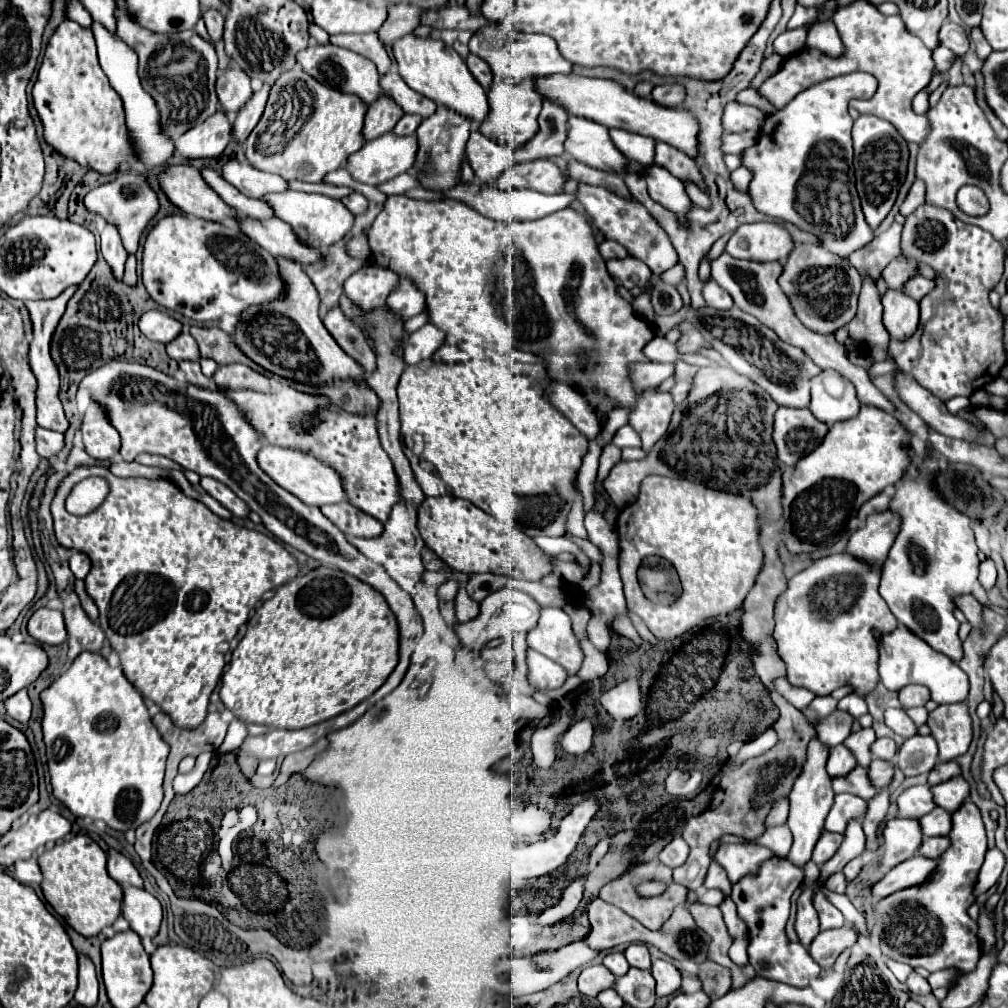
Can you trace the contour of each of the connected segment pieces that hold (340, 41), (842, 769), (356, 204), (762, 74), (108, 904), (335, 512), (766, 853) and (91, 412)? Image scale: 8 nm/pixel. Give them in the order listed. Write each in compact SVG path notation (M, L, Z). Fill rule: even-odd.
M343 34L343 36L331 36L331 44L347 48L351 52L363 54L365 58L369 58L371 62L375 62L379 74L387 74L387 70L391 68L391 58L387 54L387 50L383 48L383 44L379 42L377 34Z
M843 744L835 746L831 752L829 752L829 760L827 760L827 772L831 778L835 776L843 776L847 774L849 770L853 770L857 766L857 760L853 756L853 752L849 748L845 748Z
M349 194L341 200L353 214L363 214L369 206L369 200L363 196L363 194Z
M773 54L773 56L769 56L769 58L765 58L763 62L761 62L761 68L759 68L759 72L755 74L755 78L751 80L751 84L749 84L749 88L759 88L767 78L771 78L773 74L777 74L777 70L781 68L781 64L783 64L783 56L779 56L779 54Z
M73 836L53 848L45 850L39 858L39 868L43 874L41 890L45 900L53 910L67 920L67 924L81 936L97 936L105 926L111 926L121 914L121 886L109 878L105 868L105 852L89 836Z
M349 502L329 504L323 506L321 512L345 534L345 536L361 536L361 538L375 538L383 532L383 524L373 516L365 514L363 510L351 506Z
M721 844L717 854L713 856L717 864L721 864L731 880L735 884L739 878L743 878L749 872L757 872L759 862L771 858L773 852L765 846L755 844Z
M95 402L85 412L81 434L83 434L85 450L91 458L95 458L97 462L107 462L117 458L121 448L119 434L107 422L105 410L101 406L95 406Z

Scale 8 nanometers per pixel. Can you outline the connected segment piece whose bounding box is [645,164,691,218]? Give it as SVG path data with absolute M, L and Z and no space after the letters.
M653 164L645 168L645 180L655 202L671 208L671 212L679 214L679 218L685 218L687 210L691 208L691 200L685 194L683 182L679 178L669 174L669 170L665 170L663 166Z

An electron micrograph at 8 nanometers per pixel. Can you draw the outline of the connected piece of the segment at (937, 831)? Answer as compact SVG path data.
M933 808L929 814L919 818L923 836L947 836L951 830L951 814L941 808Z

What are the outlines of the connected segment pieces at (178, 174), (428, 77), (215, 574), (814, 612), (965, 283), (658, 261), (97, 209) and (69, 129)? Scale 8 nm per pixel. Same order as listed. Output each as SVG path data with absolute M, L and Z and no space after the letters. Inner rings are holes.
M169 166L165 174L159 176L159 182L167 198L185 214L213 222L239 222L243 218L241 212L237 212L233 206L227 206L223 198L219 198L219 194L193 166Z
M407 34L403 40L393 44L393 54L399 66L399 74L405 80L405 84L423 94L425 98L461 114L473 124L483 124L487 114L489 114L489 102L487 102L487 92L483 86L471 76L467 70L467 64L459 58L459 54L445 46L439 40L429 40L429 38L415 38Z
M81 466L77 468L75 472L71 472L63 482L61 486L57 488L57 496L53 498L53 504L51 504L51 512L53 512L53 522L55 522L55 536L59 540L59 544L63 544L65 548L75 548L75 550L81 550L85 554L89 554L91 558L91 572L89 576L85 578L85 586L87 586L87 592L89 596L95 600L97 608L99 608L99 624L105 632L105 636L109 638L111 642L111 648L117 650L119 658L121 658L121 668L123 668L123 674L125 678L139 690L139 694L143 698L149 698L153 700L165 714L171 716L173 724L179 726L179 728L185 728L185 730L193 730L197 728L199 724L203 724L205 716L207 716L207 706L209 706L209 696L213 692L213 688L217 686L219 678L221 678L221 672L223 672L223 666L225 666L225 652L229 650L229 642L237 636L237 630L239 626L249 618L249 612L257 606L257 602L261 600L261 596L281 584L285 584L289 578L295 578L297 572L299 572L299 566L295 562L295 558L281 546L281 542L275 542L273 538L261 534L261 532L255 532L255 530L247 530L247 528L239 528L235 526L231 520L223 520L219 518L217 514L213 514L203 502L197 502L197 500L191 500L187 498L173 482L151 482L151 480L137 480L137 478L115 478L107 468L103 466ZM89 476L101 476L109 482L109 494L107 498L103 500L103 504L85 514L85 516L73 516L65 510L65 500L67 496L71 494L73 486L79 484L81 480L89 478Z
M833 554L815 560L809 568L795 574L787 590L775 602L775 632L777 652L787 666L787 678L793 686L805 686L817 696L827 696L835 688L851 686L855 694L865 698L879 684L877 674L877 638L871 628L893 628L893 614L879 594L881 568L869 568L851 554Z
M919 206L907 216L901 234L901 254L915 262L925 262L935 270L935 288L921 298L921 324L911 340L891 342L889 350L897 366L911 374L921 386L925 386L939 400L949 400L955 396L971 396L975 390L989 384L1003 364L1007 362L1003 348L1003 316L989 302L989 292L997 286L1003 274L1005 252L1003 246L979 226L965 224L957 220L951 212L935 206Z
M579 182L575 198L581 202L589 222L595 224L595 228L607 240L619 242L629 252L629 256L643 260L653 270L653 274L661 274L677 262L675 248L671 246L665 230L651 218L651 214L639 202L623 202L623 198L611 194L609 190L603 190L601 186L591 186L585 182Z
M121 170L115 180L105 182L99 188L91 190L85 196L85 206L87 206L87 210L91 210L95 214L101 214L107 222L115 224L119 228L125 250L135 254L143 230L147 228L149 220L159 212L159 198L157 198L157 192L149 186L149 180L147 180L145 172Z
M65 20L49 38L33 86L33 102L45 126L45 140L65 158L101 174L109 174L127 158L133 158L123 102L119 94L111 90L111 84L95 58L95 40L91 30L83 30L77 22Z

